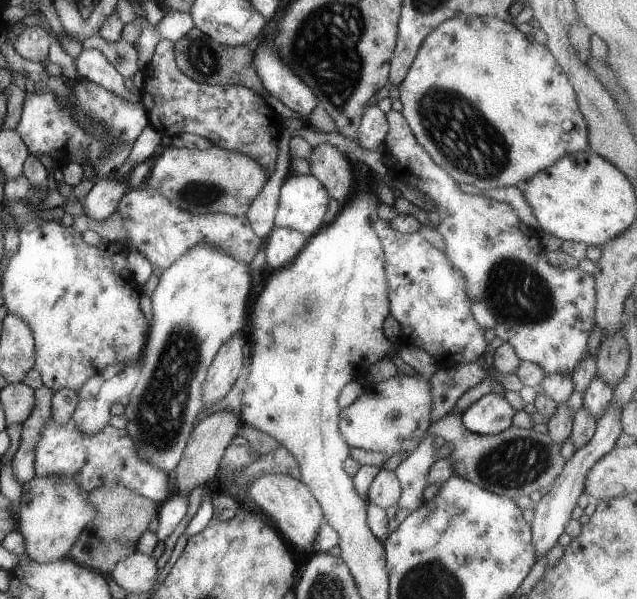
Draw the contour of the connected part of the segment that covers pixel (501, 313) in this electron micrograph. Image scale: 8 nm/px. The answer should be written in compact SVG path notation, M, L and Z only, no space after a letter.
M390 110L386 118L390 128L384 146L392 159L387 180L390 183L401 180L415 184L433 202L435 212L440 217L434 226L447 245L444 252L448 260L465 276L476 322L485 329L495 329L496 336L513 345L519 359L535 362L545 370L546 375L571 374L579 360L587 354L589 332L596 323L595 278L579 266L564 270L552 266L540 242L542 233L523 223L511 205L481 194L462 192L451 175L440 168L427 150L419 145L401 112Z

